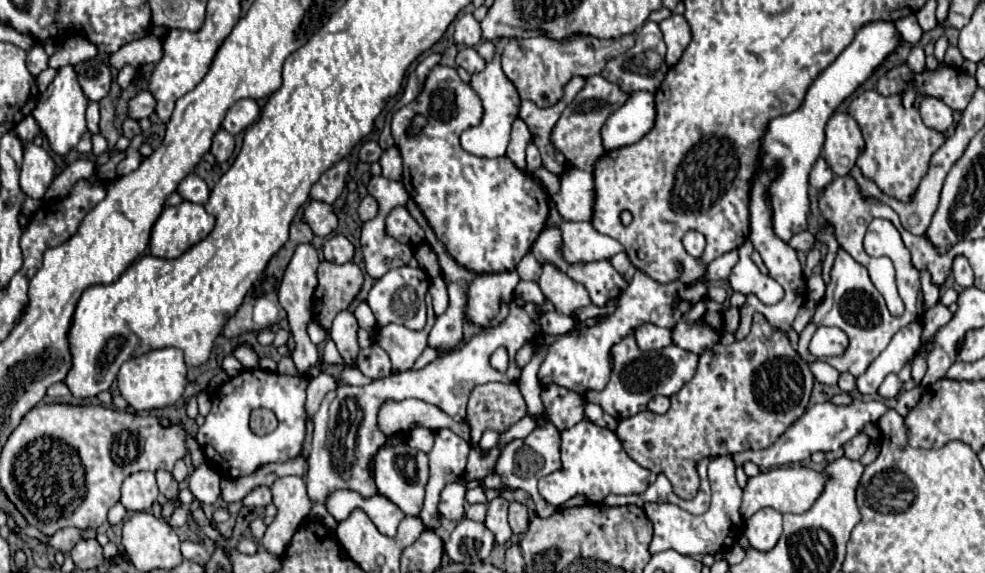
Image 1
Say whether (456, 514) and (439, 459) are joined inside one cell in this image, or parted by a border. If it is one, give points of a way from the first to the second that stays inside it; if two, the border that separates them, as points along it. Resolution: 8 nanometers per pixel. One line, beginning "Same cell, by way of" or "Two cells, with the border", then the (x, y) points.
Two cells, with the border (442, 518), (440, 510), (438, 509), (442, 491), (450, 483), (464, 481)

